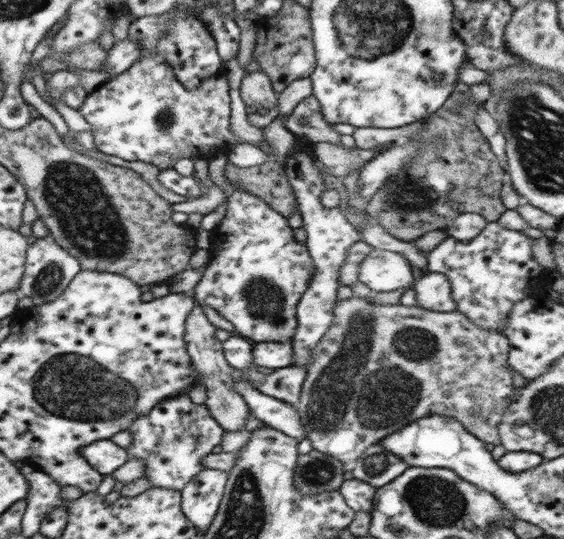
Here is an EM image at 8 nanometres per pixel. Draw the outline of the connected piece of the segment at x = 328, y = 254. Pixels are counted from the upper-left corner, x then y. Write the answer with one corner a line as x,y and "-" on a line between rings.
295,151
283,166
294,190
299,213
302,216
303,228
307,233
305,244
315,263
314,278
310,280
308,289
298,302
297,329
294,338
290,340
292,351
294,351
293,365
304,366
306,371
307,363
312,358
312,351
316,349
318,341
326,335
327,329
332,324
334,307
339,302
337,291
342,285
340,271
342,271
348,248
361,239
359,230
348,223
344,214
337,207
324,208
320,204
320,196
326,189
316,163
316,160
312,159
307,152

